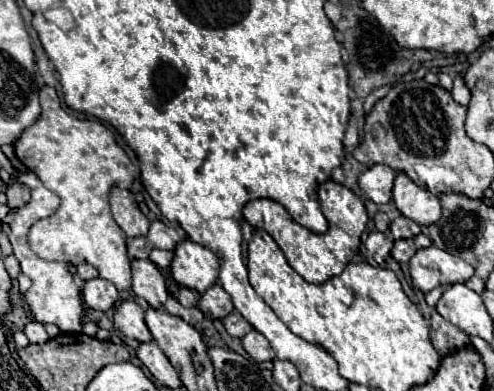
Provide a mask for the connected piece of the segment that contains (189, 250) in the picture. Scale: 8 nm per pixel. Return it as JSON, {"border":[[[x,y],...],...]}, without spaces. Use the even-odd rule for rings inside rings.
{"border":[[[188,239],[174,249],[174,261],[170,269],[172,277],[180,285],[204,293],[216,283],[220,261],[210,249]]]}

